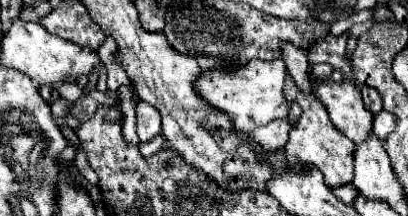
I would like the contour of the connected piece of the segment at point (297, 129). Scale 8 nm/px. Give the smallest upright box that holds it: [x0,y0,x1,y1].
[284,75,354,187]

